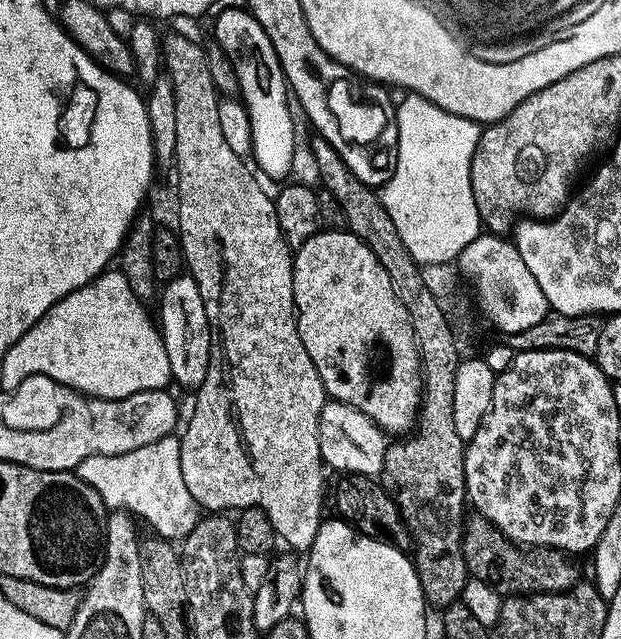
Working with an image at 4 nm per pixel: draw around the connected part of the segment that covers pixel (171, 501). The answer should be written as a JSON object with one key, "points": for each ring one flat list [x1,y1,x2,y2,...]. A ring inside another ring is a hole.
{"points":[[171,434,156,443,118,456,93,455,74,469,81,483,92,486,110,510,125,510,144,518,159,537,182,540,200,518,197,504,180,474,180,438]]}

